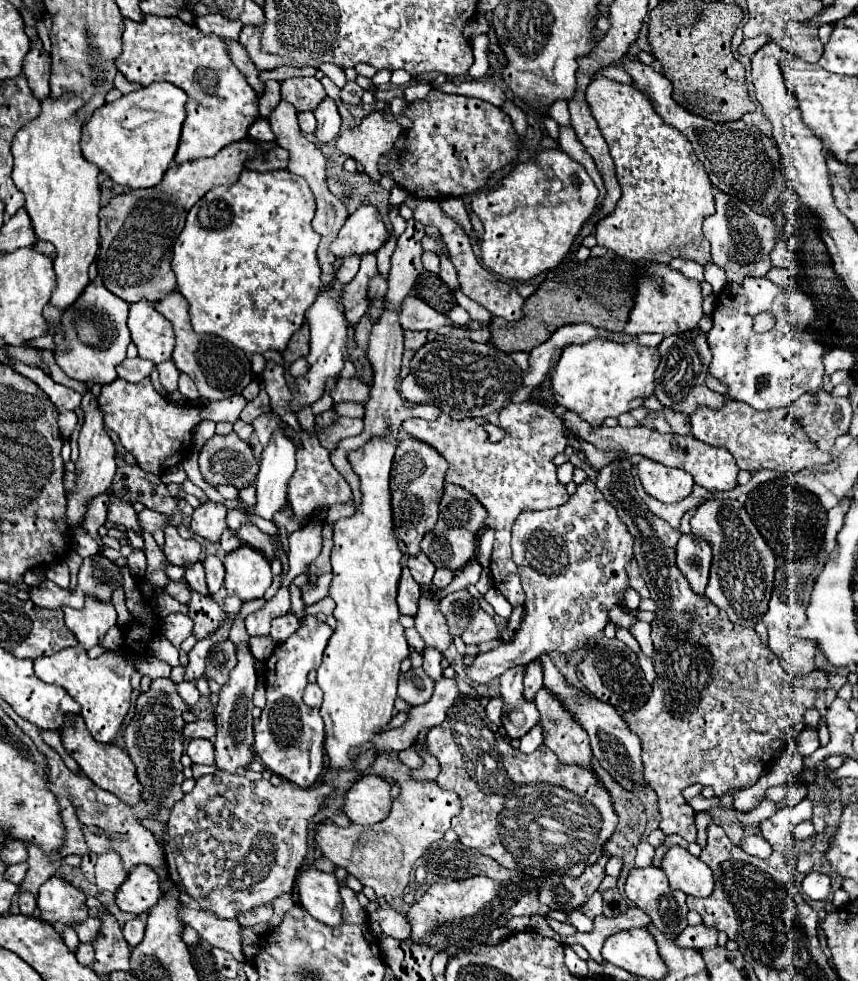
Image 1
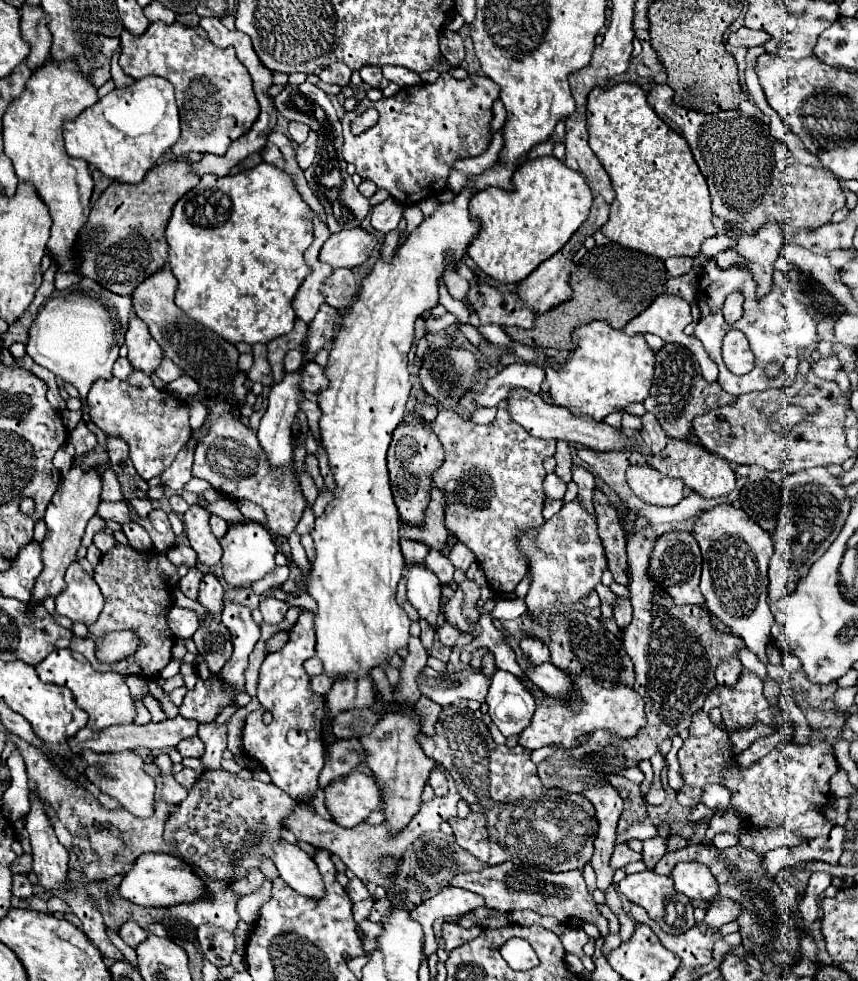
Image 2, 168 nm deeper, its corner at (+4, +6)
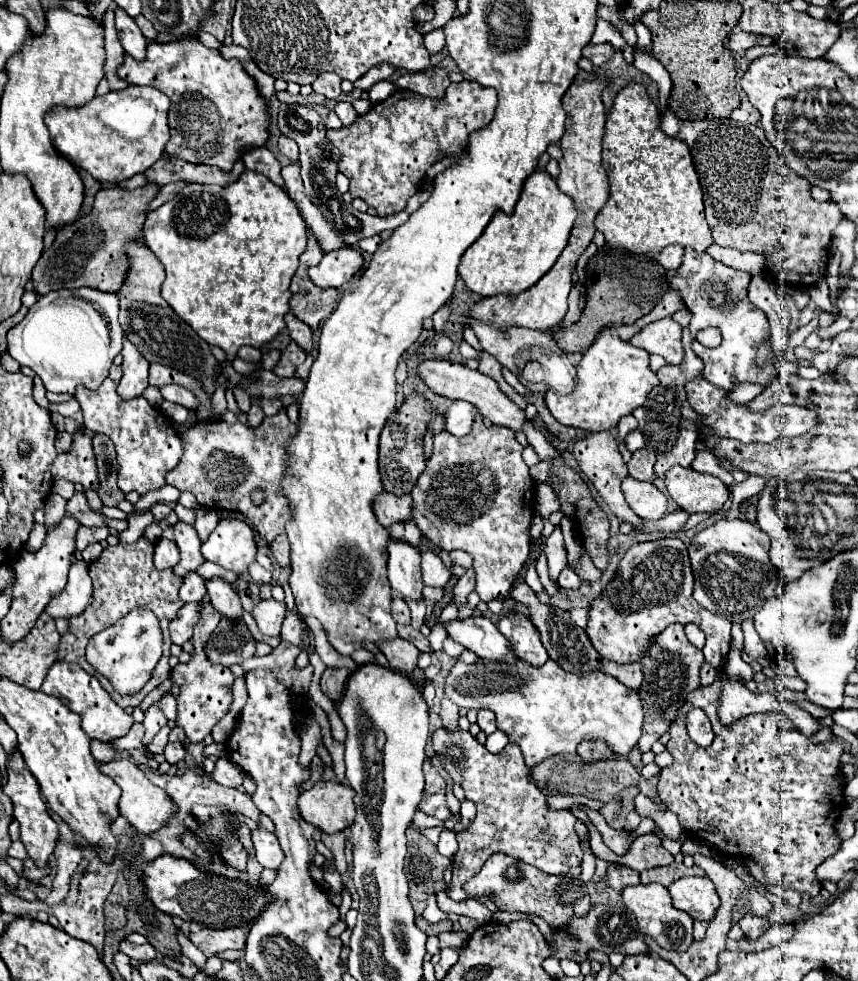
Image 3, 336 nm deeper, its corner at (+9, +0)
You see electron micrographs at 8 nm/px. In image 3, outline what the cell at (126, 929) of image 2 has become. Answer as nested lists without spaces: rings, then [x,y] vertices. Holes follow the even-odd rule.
[[[122,940],[120,942],[120,952],[126,952],[132,960],[140,960],[140,962],[150,962],[156,958],[156,950],[152,944],[142,944],[142,946],[136,946],[128,940]]]

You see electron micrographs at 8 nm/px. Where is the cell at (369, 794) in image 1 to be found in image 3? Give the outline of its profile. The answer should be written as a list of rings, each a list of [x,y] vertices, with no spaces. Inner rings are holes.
[[[318,782],[298,796],[298,812],[308,824],[336,834],[354,822],[356,806],[352,798],[354,790],[348,784]]]

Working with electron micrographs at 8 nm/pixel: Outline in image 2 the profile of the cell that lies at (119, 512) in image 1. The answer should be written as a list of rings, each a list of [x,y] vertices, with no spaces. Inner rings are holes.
[[[101,466],[101,474],[103,474],[103,492],[101,492],[101,500],[111,500],[111,502],[121,502],[123,494],[121,494],[121,486],[119,480],[115,476],[115,472],[111,472],[111,466]]]

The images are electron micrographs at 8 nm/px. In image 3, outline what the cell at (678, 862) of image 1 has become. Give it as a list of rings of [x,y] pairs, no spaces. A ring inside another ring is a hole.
[[[688,876],[670,884],[672,904],[674,908],[692,916],[692,920],[710,922],[720,906],[720,898],[716,894],[714,884],[708,878]]]

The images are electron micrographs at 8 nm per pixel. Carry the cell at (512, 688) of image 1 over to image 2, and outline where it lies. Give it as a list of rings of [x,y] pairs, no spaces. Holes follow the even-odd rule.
[[[497,670],[487,694],[489,714],[503,736],[523,732],[535,714],[535,700],[523,680],[511,672]]]

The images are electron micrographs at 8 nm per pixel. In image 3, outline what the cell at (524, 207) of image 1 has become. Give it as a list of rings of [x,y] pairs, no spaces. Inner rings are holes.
[[[536,170],[524,182],[514,214],[496,212],[482,236],[462,254],[458,276],[470,292],[480,296],[516,296],[534,286],[562,254],[570,228],[576,220],[576,206],[556,186],[556,180],[542,170]]]

